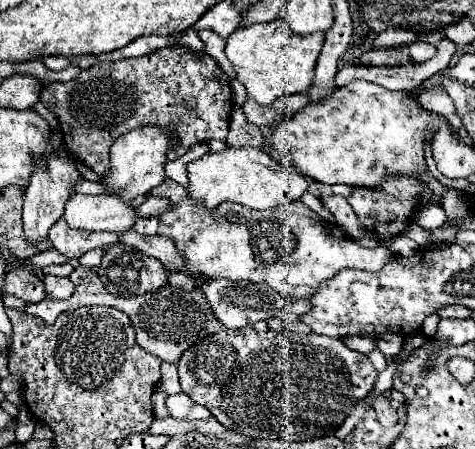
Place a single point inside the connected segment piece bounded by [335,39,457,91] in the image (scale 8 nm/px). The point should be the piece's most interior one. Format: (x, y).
(410, 76)

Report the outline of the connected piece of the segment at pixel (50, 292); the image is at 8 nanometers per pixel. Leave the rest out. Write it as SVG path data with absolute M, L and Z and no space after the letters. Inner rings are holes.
M43 275L41 277L43 285L45 285L45 293L49 299L65 299L71 297L73 293L73 283L69 277L53 277L53 275Z

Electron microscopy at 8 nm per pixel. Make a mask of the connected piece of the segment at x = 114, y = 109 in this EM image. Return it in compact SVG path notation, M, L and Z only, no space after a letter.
M183 45L165 47L149 55L137 57L137 59L93 65L89 69L83 69L79 77L73 81L45 85L41 89L39 99L49 111L57 115L61 131L63 131L63 145L67 147L67 151L77 161L85 163L99 175L107 173L111 141L115 141L117 137L121 137L123 133L131 129L155 125L155 127L165 129L167 133L173 133L175 143L167 153L169 161L173 161L185 155L197 143L209 143L213 139L225 141L227 131L229 131L229 117L233 111L233 91L219 63L211 55L201 53L201 51L191 51Z

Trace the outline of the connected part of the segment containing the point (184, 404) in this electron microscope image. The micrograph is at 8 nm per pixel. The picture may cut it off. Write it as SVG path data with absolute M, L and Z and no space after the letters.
M177 393L165 399L165 407L171 417L175 419L185 419L185 421L201 421L209 419L211 411L207 411L203 405L191 403L191 399L185 393Z

